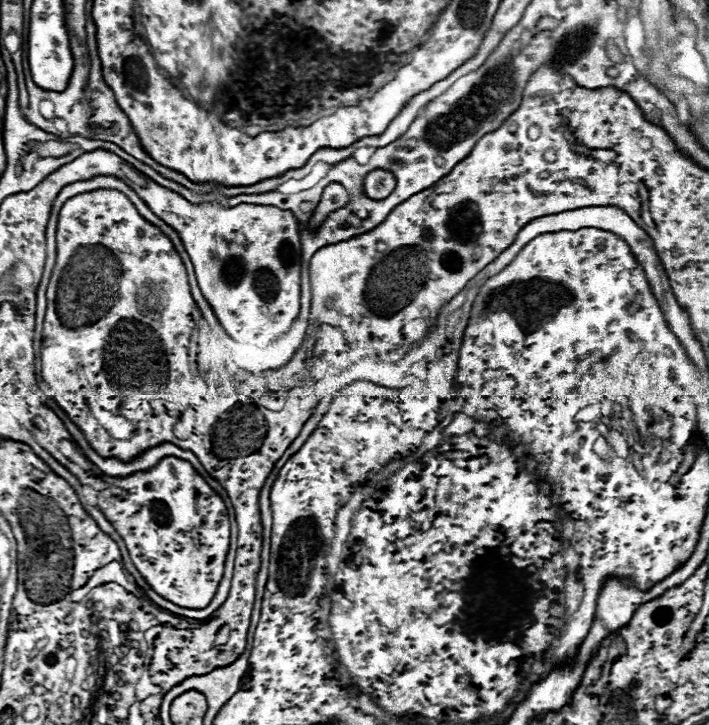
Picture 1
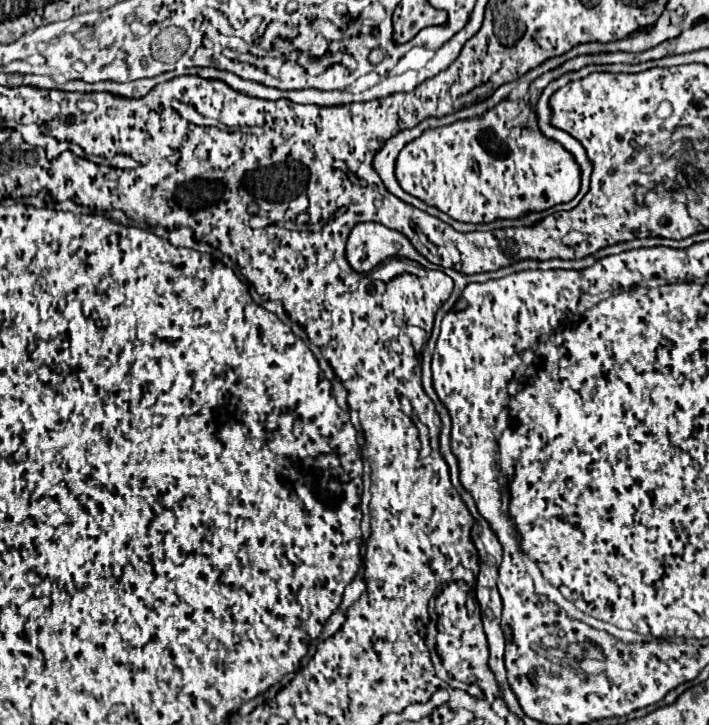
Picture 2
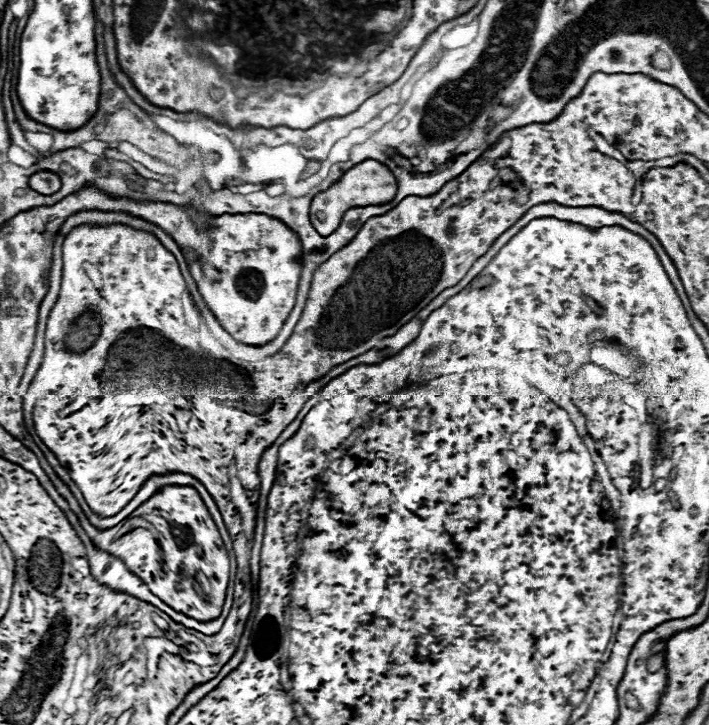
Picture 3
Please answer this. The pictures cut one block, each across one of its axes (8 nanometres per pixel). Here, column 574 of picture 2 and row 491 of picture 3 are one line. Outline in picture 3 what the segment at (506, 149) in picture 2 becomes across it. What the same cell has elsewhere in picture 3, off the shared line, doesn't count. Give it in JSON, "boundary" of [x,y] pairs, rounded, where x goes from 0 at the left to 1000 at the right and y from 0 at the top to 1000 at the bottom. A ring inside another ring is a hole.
{"boundary":[[[234,670],[192,706],[197,706],[214,728],[178,734],[178,750],[158,750],[155,761],[166,767],[217,822],[248,844],[285,858],[307,852],[319,825],[324,772],[279,679],[268,670]]]}

